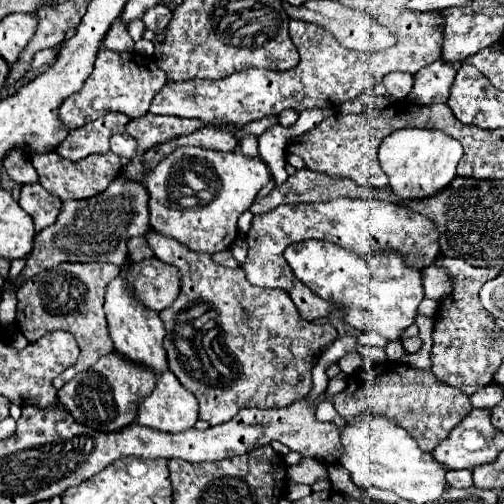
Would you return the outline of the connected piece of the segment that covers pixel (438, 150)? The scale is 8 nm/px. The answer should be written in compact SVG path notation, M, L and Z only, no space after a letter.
M403 128L389 134L379 148L379 162L389 178L389 188L403 200L425 198L443 190L453 178L457 164L463 156L463 148L455 138L449 138L441 130Z

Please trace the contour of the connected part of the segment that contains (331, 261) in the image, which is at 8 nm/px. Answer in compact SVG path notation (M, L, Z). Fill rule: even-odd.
M305 240L295 248L287 248L285 260L293 268L297 280L345 312L345 324L361 332L377 332L387 340L397 340L401 332L415 322L417 306L425 298L423 272L411 268L405 262L405 254L395 254L395 250L359 256L333 242Z

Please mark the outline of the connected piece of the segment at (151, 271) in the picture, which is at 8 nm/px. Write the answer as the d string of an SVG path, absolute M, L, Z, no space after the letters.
M149 258L131 268L129 284L133 294L143 300L147 308L157 312L169 308L181 292L179 268L159 258Z

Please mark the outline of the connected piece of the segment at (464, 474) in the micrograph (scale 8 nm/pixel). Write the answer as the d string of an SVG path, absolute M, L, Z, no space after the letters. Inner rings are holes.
M449 470L447 480L451 482L451 486L455 488L471 488L473 480L471 480L471 470Z

